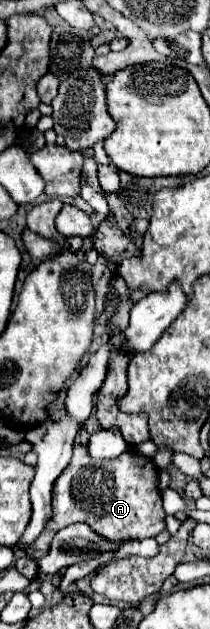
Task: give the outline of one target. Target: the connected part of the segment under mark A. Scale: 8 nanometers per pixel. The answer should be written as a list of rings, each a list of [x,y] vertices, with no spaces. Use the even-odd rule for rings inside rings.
[[[76,446],[72,462],[64,470],[64,474],[56,480],[54,496],[52,496],[52,518],[42,538],[32,546],[26,546],[20,541],[17,547],[23,549],[33,559],[39,560],[48,553],[54,534],[70,524],[84,522],[92,526],[92,530],[102,536],[104,540],[112,542],[128,542],[128,540],[142,540],[160,534],[164,524],[164,508],[162,496],[156,486],[158,468],[154,460],[138,454],[126,452],[120,458],[106,462],[106,460],[92,460],[88,456],[86,446]]]

